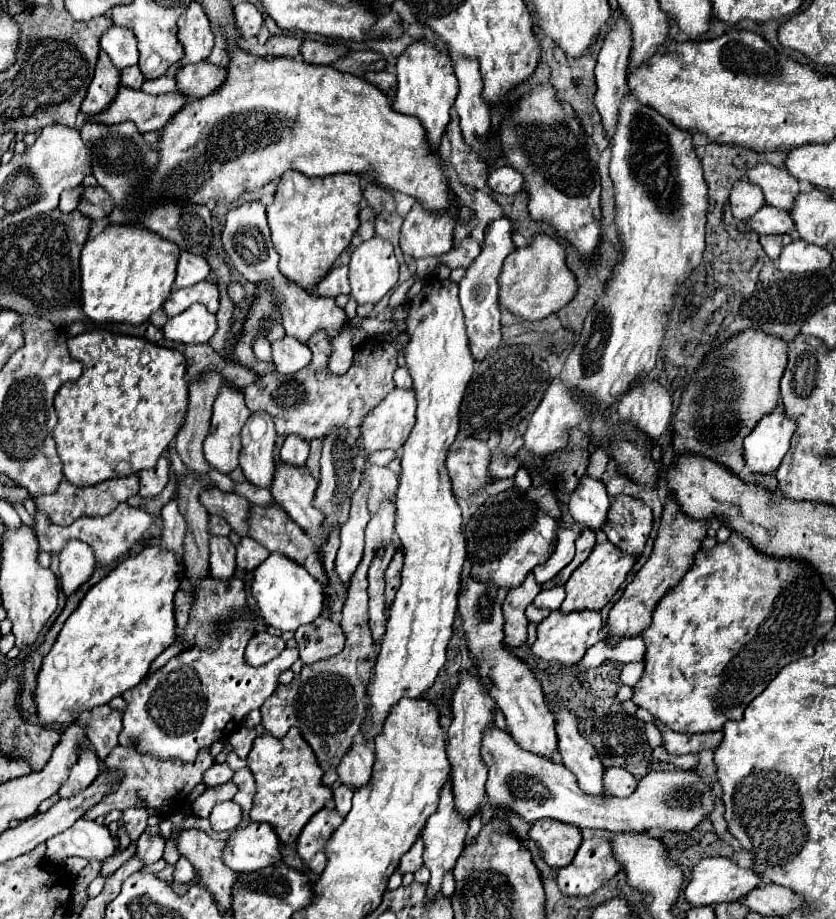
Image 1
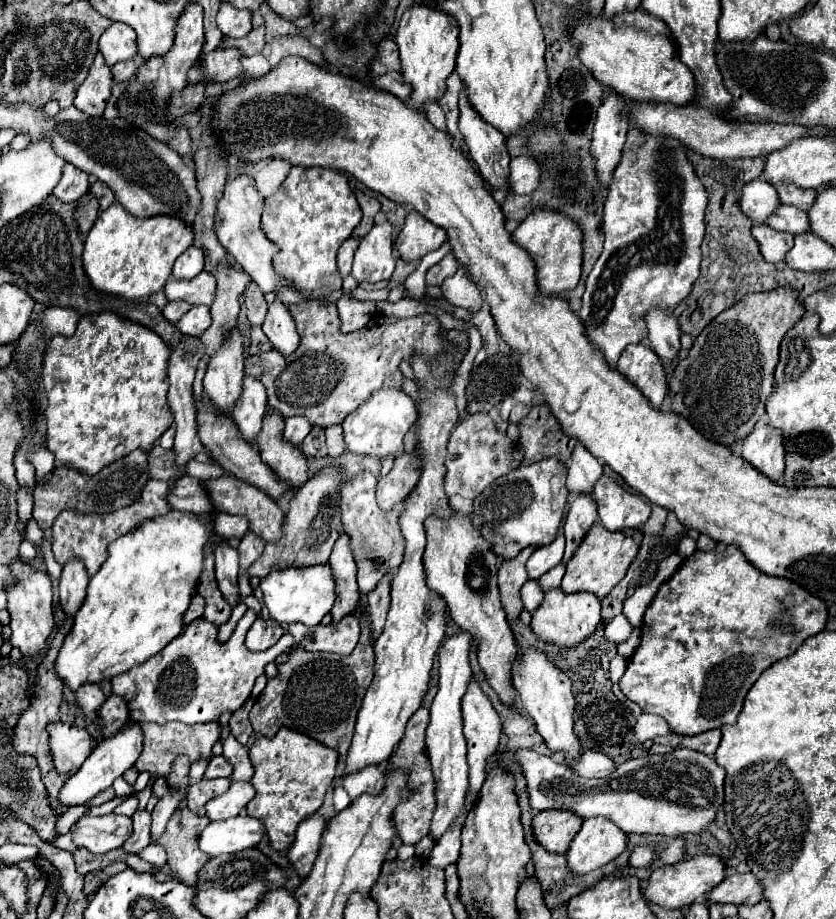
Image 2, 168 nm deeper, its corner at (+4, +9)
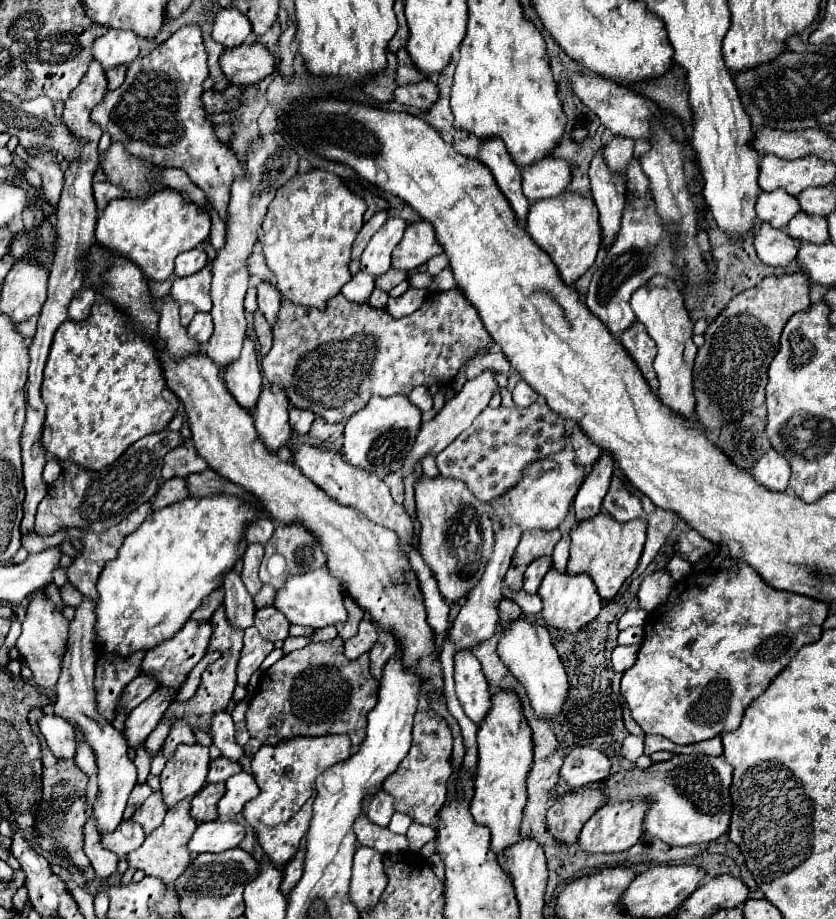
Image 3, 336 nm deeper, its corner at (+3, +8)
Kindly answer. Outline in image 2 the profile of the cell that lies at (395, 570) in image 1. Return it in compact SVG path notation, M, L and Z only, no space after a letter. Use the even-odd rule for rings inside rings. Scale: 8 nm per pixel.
M384 576L378 582L376 590L372 590L364 600L366 600L366 612L370 618L370 626L372 626L372 642L376 642L384 630L386 614L390 608L390 580L388 580L388 576Z

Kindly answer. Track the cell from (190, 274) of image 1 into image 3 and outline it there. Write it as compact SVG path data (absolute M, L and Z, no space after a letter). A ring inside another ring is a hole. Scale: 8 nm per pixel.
M195 247L191 251L185 251L181 255L177 255L175 259L175 275L177 277L187 277L193 275L197 271L201 271L207 263L207 253L201 247Z

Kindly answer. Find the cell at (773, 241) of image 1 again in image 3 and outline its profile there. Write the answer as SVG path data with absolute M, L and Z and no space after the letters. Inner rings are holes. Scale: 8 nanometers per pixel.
M763 223L761 229L755 233L755 249L765 265L785 267L795 259L799 251L799 241L789 237L785 231Z

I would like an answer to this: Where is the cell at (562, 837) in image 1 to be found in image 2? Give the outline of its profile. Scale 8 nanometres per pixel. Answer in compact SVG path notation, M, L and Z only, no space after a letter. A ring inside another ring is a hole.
M546 810L534 816L534 836L550 852L564 854L582 826L582 818L566 810Z

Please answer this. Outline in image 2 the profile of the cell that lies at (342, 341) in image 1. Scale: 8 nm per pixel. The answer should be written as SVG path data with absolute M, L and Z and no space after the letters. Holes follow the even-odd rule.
M344 292L338 300L338 312L342 318L342 332L346 334L346 332L354 332L354 330L366 326L366 322L376 312L376 304L356 300L352 296L352 292Z

